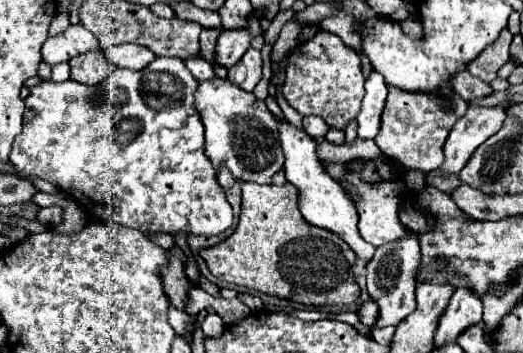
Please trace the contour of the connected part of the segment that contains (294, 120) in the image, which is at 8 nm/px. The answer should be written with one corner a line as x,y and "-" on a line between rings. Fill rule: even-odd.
278,86
276,88
276,91
277,91
277,101
284,114
285,119
297,127
303,128
302,126
303,116
301,116
301,114
299,114
293,107
291,107
287,103
282,93
282,86

